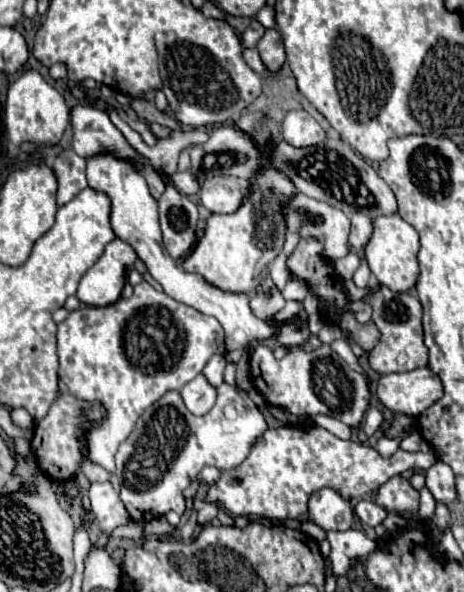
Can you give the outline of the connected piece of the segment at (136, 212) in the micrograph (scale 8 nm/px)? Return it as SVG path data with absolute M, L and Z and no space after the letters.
M100 152L100 154L88 158L86 174L88 174L88 186L94 190L100 190L100 192L106 192L112 200L110 222L112 222L114 234L132 246L136 256L146 264L152 278L162 284L164 292L170 298L184 302L186 306L192 306L192 308L200 310L202 314L210 314L222 324L222 328L226 332L228 352L244 348L252 340L264 340L274 334L274 328L268 322L256 318L250 312L246 294L222 292L222 290L214 288L212 284L208 284L198 274L188 274L180 266L176 266L176 262L170 258L170 254L164 250L164 244L162 244L162 232L160 232L160 224L158 224L158 202L152 198L144 176L138 172L138 168L132 160L116 158L112 152Z

